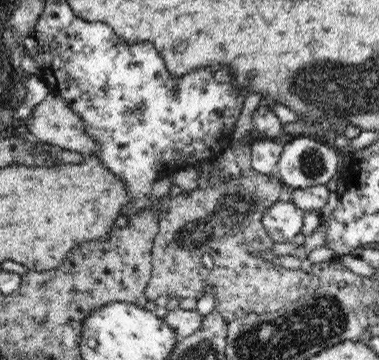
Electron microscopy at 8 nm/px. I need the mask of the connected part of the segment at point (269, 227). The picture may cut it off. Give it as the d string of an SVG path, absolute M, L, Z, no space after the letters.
M279 201L263 215L263 225L273 241L291 242L301 233L303 213L304 211L293 202Z

